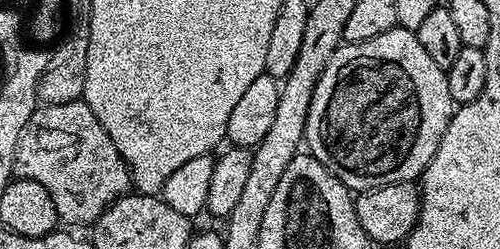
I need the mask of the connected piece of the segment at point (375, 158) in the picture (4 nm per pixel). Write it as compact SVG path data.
M396 26L392 27L387 33L379 33L379 37L371 37L362 43L345 43L337 48L327 61L326 67L315 85L310 111L307 113L303 143L308 154L315 156L332 175L339 177L339 181L343 181L343 185L354 193L370 191L376 187L391 185L392 183L407 183L420 177L427 164L435 157L435 153L443 141L443 133L447 133L447 125L453 119L454 110L455 104L451 97L451 89L447 89L447 72L439 65L435 65L435 61L431 61L431 56L423 50L423 45L419 45L414 32L405 27Z

